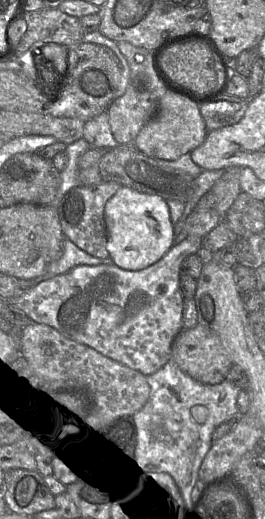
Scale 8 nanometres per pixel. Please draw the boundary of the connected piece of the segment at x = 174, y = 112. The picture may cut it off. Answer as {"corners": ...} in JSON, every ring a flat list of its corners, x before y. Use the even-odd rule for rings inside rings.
{"corners":[[166,90,159,101,156,114,142,127,134,139,134,146,149,157,176,160,200,146,207,134,208,130,200,113,200,105,173,91]]}

